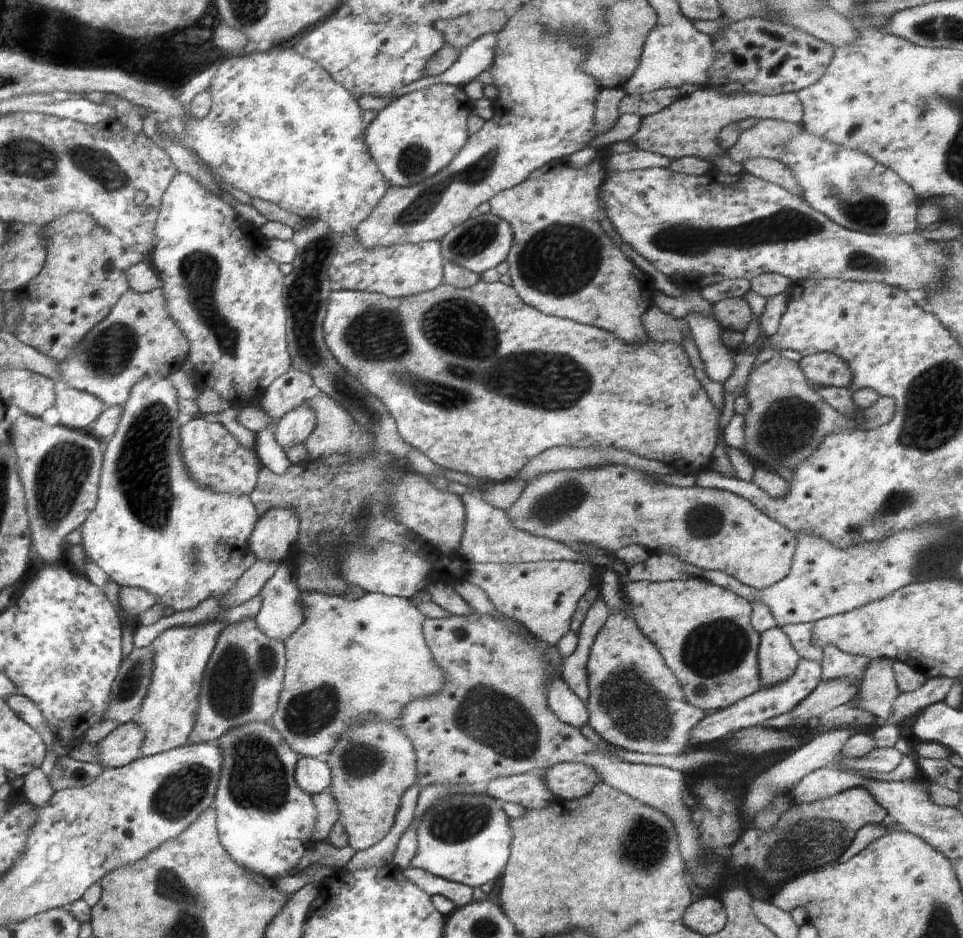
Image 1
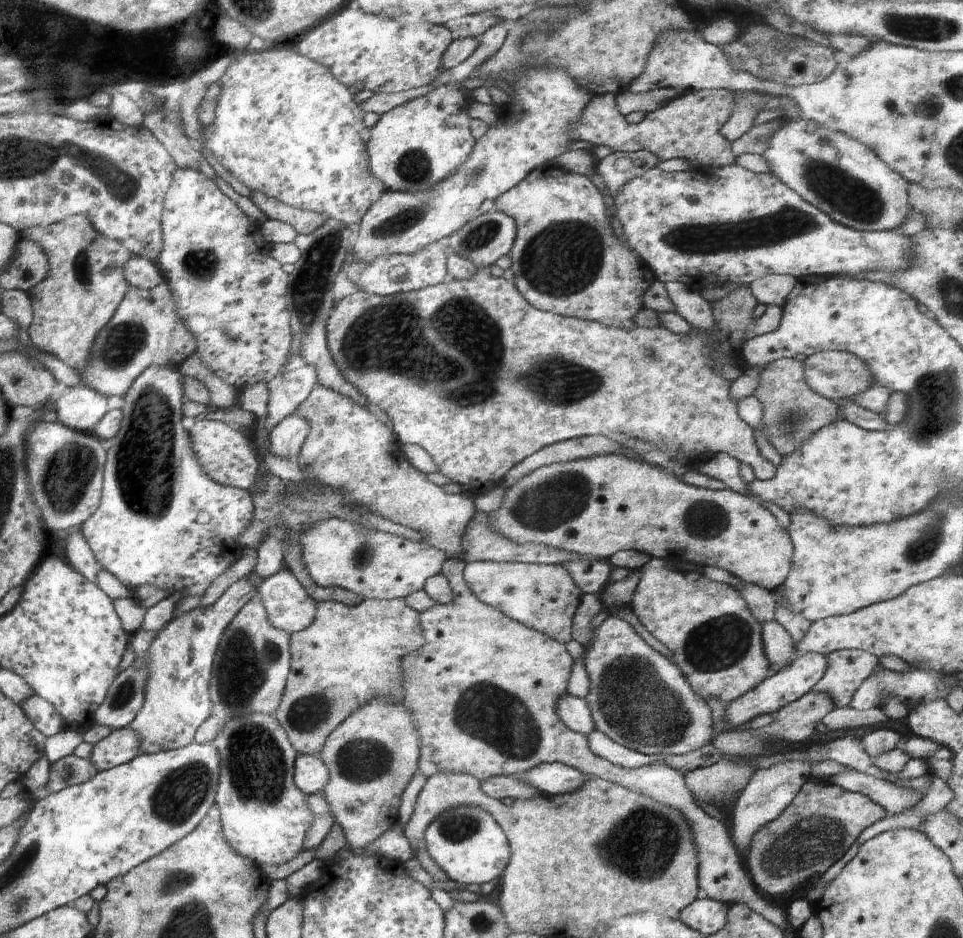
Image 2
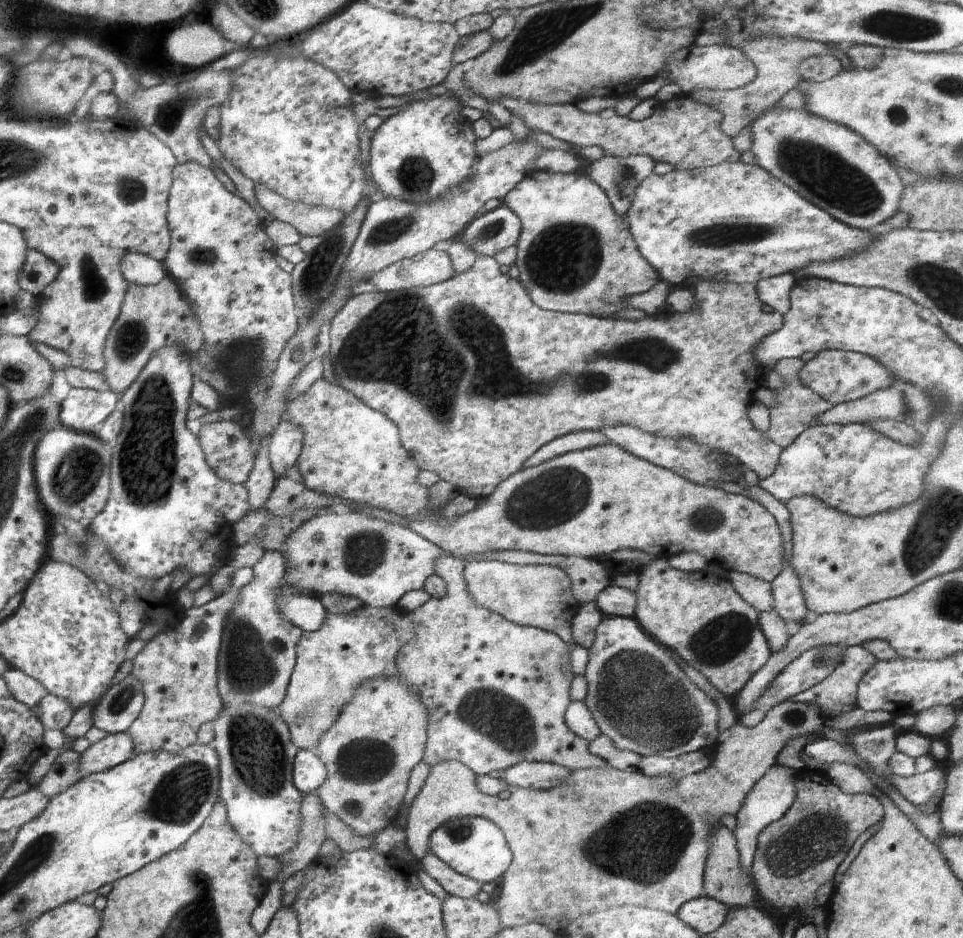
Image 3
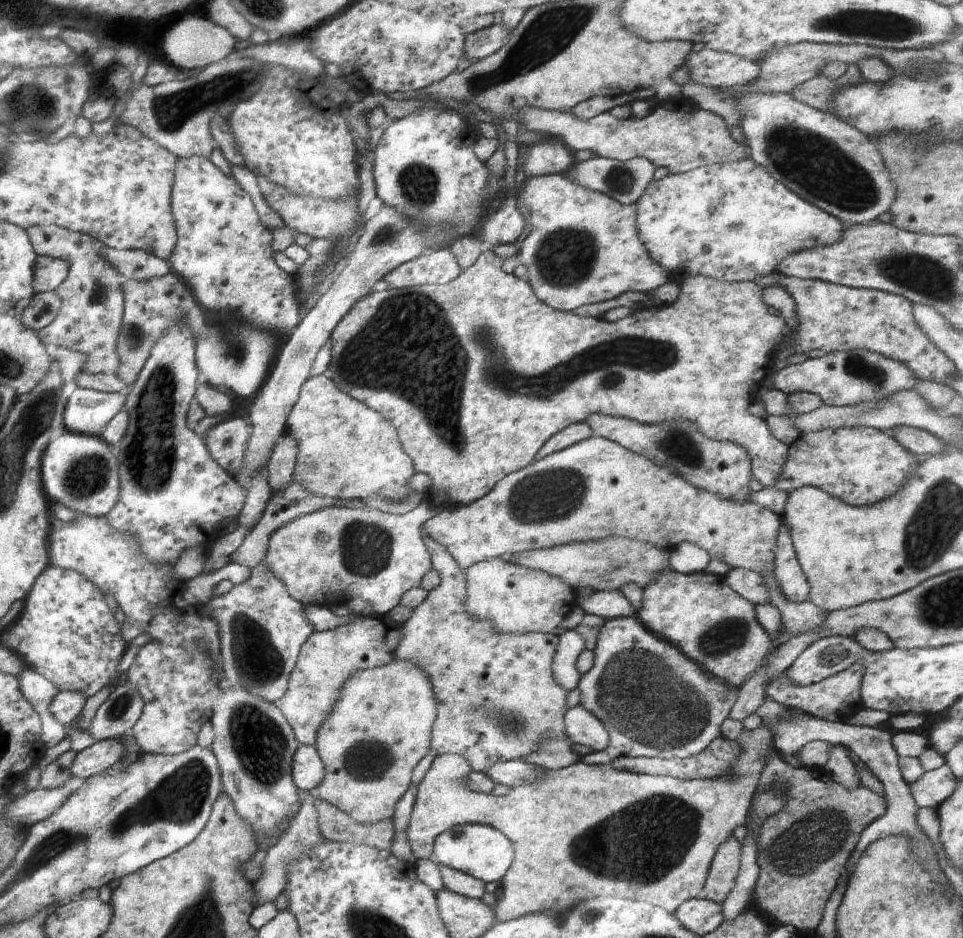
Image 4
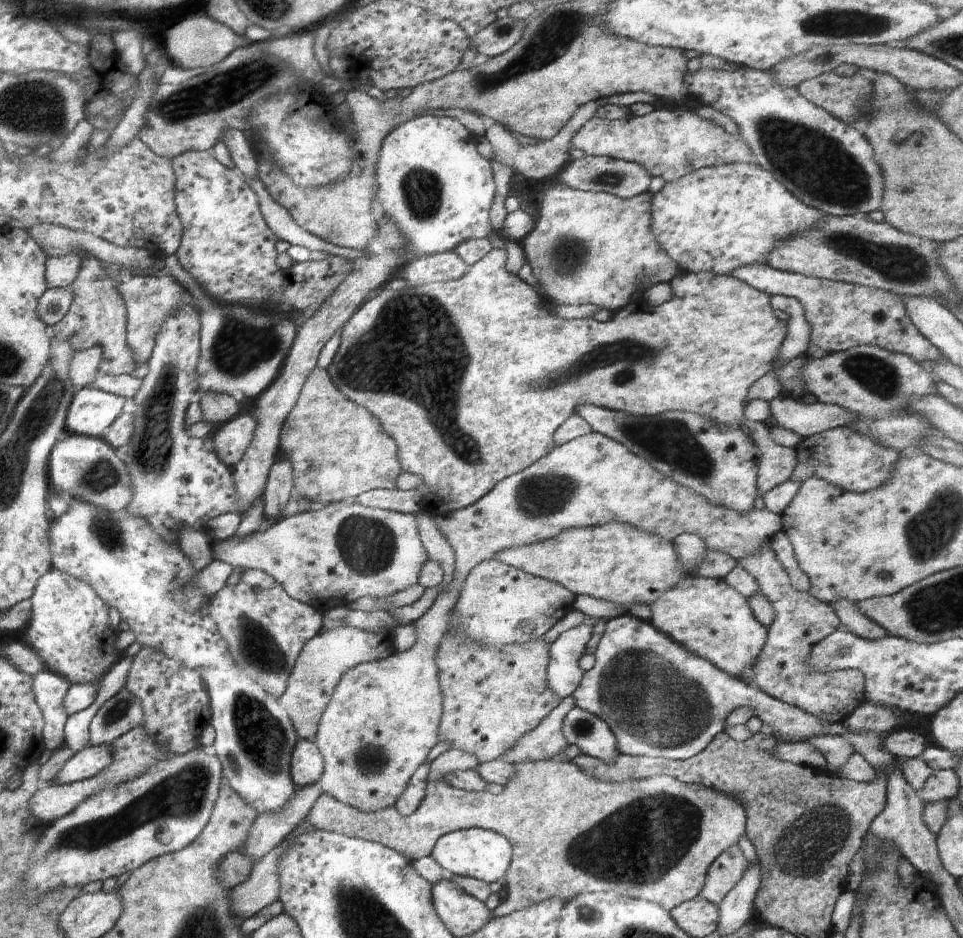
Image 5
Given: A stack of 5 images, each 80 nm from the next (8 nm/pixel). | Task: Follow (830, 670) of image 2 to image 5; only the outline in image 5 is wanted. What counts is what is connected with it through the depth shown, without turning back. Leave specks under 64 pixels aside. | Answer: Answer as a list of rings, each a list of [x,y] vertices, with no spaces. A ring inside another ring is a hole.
[[[767,541],[760,553],[738,561],[738,564],[742,565],[756,579],[760,587],[760,594],[771,602],[775,610],[774,622],[767,628],[769,633],[768,642],[764,650],[762,650],[762,654],[759,655],[757,664],[752,666],[749,672],[745,674],[744,680],[751,686],[768,693],[772,698],[784,701],[793,707],[814,715],[821,721],[843,723],[856,710],[856,707],[863,703],[865,698],[863,695],[865,676],[862,671],[856,669],[816,673],[807,666],[807,654],[810,649],[836,629],[841,628],[841,622],[839,621],[839,616],[830,605],[820,602],[809,592],[795,589],[790,584],[788,573],[782,568],[777,555],[774,554],[769,544],[770,542]]]

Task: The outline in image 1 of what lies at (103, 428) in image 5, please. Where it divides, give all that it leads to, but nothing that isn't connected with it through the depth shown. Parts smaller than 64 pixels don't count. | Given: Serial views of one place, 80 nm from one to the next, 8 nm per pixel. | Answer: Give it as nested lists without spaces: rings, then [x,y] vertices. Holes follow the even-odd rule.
[[[61,385],[57,392],[59,424],[71,429],[88,430],[104,412],[101,399],[78,389]]]

